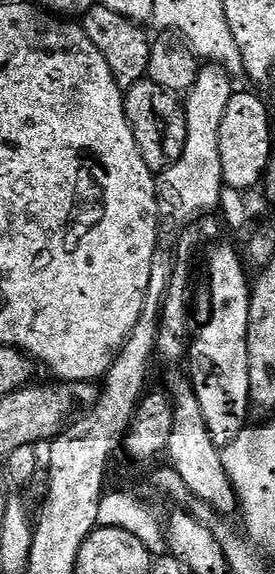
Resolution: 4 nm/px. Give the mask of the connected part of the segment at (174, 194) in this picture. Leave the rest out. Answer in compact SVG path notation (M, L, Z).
M202 64L192 89L184 94L187 143L177 162L156 178L157 211L162 218L188 223L212 214L219 206L221 189L226 186L223 163L219 163L219 127L223 124L227 103L231 103L231 95L235 92L235 85L229 77L232 77L230 70L220 64Z

